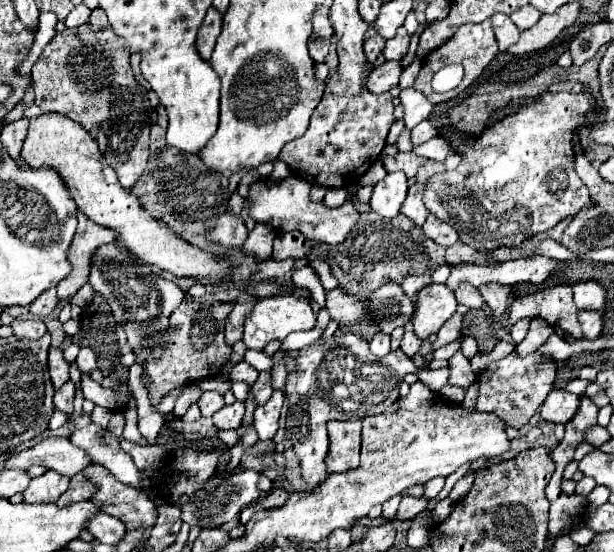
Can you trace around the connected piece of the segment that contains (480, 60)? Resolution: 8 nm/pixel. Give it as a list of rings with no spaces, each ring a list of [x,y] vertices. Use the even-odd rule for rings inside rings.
[[[486,19],[486,21],[482,21],[482,23],[476,23],[476,25],[470,25],[470,23],[468,23],[468,25],[462,25],[450,41],[446,41],[442,47],[438,47],[436,51],[432,51],[432,53],[426,57],[426,61],[422,63],[420,75],[416,77],[414,89],[422,91],[422,93],[428,97],[428,101],[434,103],[434,105],[436,105],[436,103],[442,103],[442,101],[448,101],[448,99],[456,97],[458,93],[462,93],[462,91],[464,91],[464,89],[466,89],[466,87],[484,71],[484,67],[496,57],[496,53],[498,53],[498,43],[496,43],[496,37],[494,37],[490,19]],[[450,63],[460,63],[460,65],[464,65],[464,71],[466,71],[464,81],[462,81],[462,85],[456,87],[454,91],[448,91],[448,93],[438,95],[438,93],[432,91],[430,81],[432,81],[432,77],[434,77],[434,73],[436,73],[438,69],[442,69],[444,65],[450,65]]]

